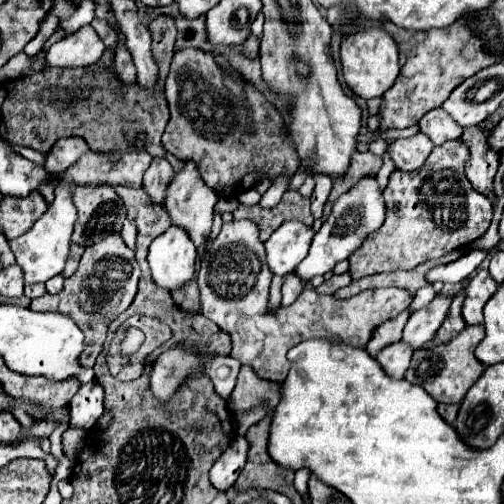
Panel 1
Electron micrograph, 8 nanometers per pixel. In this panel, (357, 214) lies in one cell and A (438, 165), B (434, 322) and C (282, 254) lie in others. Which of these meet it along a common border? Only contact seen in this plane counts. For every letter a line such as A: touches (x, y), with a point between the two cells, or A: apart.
A: touches (374, 230)
B: apart
C: touches (307, 253)

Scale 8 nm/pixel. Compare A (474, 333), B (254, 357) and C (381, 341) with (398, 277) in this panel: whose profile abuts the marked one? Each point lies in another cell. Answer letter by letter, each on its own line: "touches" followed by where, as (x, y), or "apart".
A: apart
B: touches (373, 288)
C: apart

